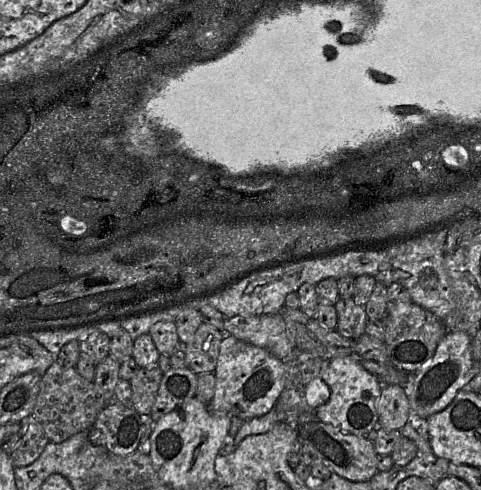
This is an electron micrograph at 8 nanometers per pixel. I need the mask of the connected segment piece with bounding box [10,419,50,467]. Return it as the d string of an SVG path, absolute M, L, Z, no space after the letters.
M29 419L21 424L23 427L21 440L10 454L14 467L23 467L34 462L50 441L37 421Z

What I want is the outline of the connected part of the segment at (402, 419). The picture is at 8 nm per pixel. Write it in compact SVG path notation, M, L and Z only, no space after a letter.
M383 385L378 401L379 427L401 430L409 420L407 390L401 385Z

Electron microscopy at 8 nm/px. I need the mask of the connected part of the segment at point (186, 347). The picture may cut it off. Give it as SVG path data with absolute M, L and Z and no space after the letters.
M202 323L193 338L182 344L187 367L195 374L213 373L219 354L219 347L226 333L212 325Z

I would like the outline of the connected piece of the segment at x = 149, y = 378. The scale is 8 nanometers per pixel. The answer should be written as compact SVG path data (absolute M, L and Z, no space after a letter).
M139 368L130 379L132 390L131 407L139 414L151 413L163 372L160 368Z

